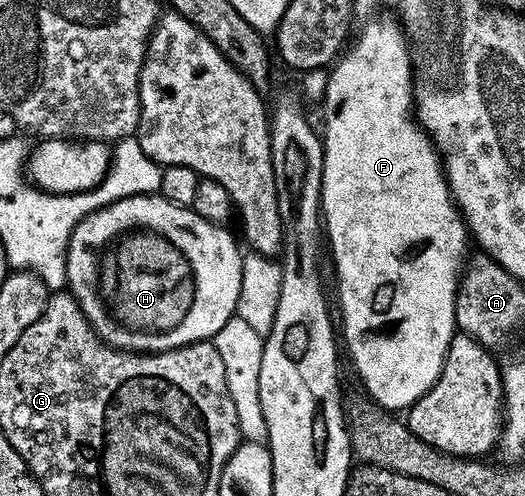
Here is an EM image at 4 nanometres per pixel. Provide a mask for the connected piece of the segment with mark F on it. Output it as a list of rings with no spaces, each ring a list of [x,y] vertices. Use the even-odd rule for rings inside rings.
[[[384,17],[381,21],[372,21],[364,30],[360,33],[360,38],[356,41],[356,46],[352,50],[345,52],[343,56],[335,62],[334,68],[328,74],[328,86],[324,92],[324,99],[322,102],[322,108],[324,108],[324,129],[322,128],[322,140],[324,143],[324,174],[322,175],[322,191],[320,192],[320,207],[322,210],[322,225],[326,230],[326,241],[332,244],[332,261],[336,264],[336,289],[340,292],[340,313],[338,309],[338,317],[344,320],[344,333],[342,329],[342,341],[348,344],[348,353],[352,356],[352,365],[356,368],[356,373],[360,376],[360,381],[364,384],[363,392],[367,394],[369,398],[375,404],[381,405],[383,409],[389,411],[407,411],[412,408],[412,405],[419,399],[423,393],[428,393],[430,387],[440,378],[440,372],[444,366],[444,360],[446,359],[446,351],[450,347],[454,334],[457,332],[456,327],[456,290],[460,283],[462,276],[462,266],[466,261],[466,252],[464,248],[470,244],[470,234],[464,218],[461,216],[460,210],[457,208],[456,202],[453,201],[452,192],[449,189],[448,179],[445,176],[445,168],[442,164],[441,154],[438,152],[436,146],[433,144],[431,137],[420,127],[414,120],[414,100],[413,100],[413,86],[414,86],[414,57],[410,52],[410,41],[406,36],[404,29],[401,26],[399,20]]]

